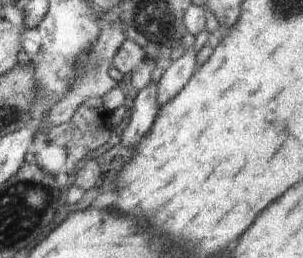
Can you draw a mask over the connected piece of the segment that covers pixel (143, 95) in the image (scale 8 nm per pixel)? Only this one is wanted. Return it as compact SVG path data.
M153 82L138 92L132 107L130 121L126 124L125 129L120 130L120 142L127 150L134 149L155 122L159 112L159 105L156 100L157 85Z

